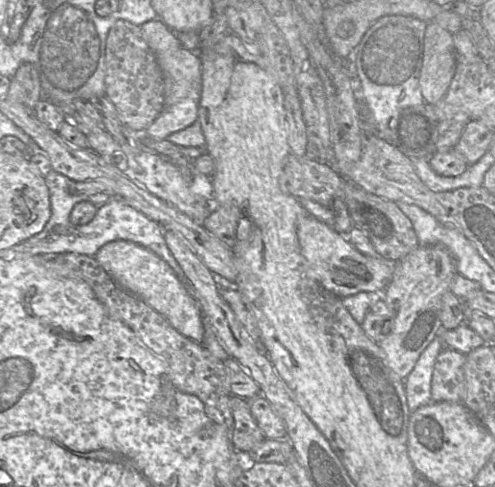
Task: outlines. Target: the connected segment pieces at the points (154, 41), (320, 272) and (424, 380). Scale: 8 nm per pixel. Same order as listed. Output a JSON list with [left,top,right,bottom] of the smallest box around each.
[[141,20,202,140],[297,216,395,299],[404,337,448,413]]

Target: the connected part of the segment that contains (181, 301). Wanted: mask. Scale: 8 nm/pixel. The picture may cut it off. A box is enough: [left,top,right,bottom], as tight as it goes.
[94,240,205,343]

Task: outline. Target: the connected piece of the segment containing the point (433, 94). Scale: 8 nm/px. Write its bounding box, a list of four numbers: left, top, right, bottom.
[419,22,456,105]

